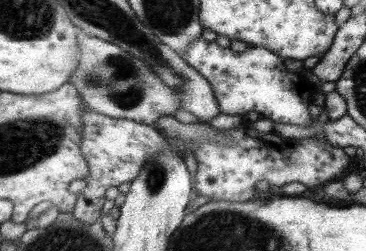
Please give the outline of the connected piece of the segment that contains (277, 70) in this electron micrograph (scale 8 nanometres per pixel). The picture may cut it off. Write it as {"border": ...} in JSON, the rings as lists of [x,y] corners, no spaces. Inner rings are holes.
{"border":[[[200,36],[188,44],[182,58],[210,82],[221,113],[244,116],[249,111],[257,111],[276,124],[304,127],[314,122],[308,113],[314,85],[304,78],[303,73],[286,71],[278,54],[264,46],[251,46],[244,52],[234,52]]]}

